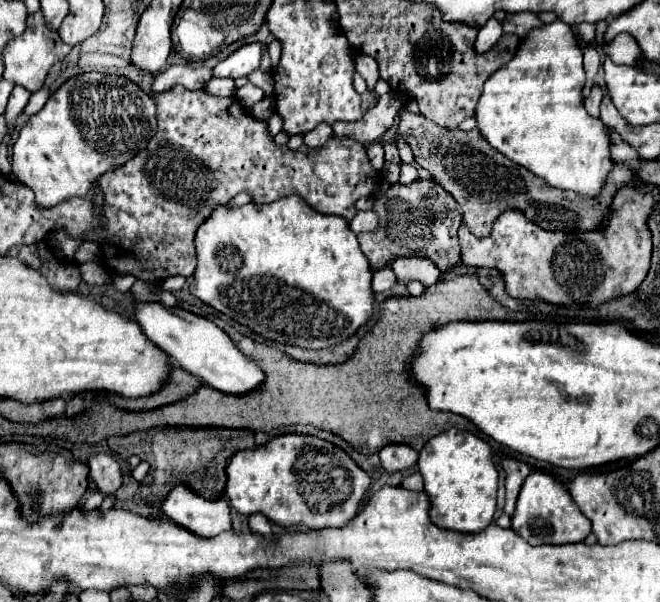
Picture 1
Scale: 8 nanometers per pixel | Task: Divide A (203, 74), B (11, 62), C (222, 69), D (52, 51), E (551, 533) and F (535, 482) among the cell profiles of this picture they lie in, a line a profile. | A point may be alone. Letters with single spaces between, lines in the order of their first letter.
A
B D
C
E F

